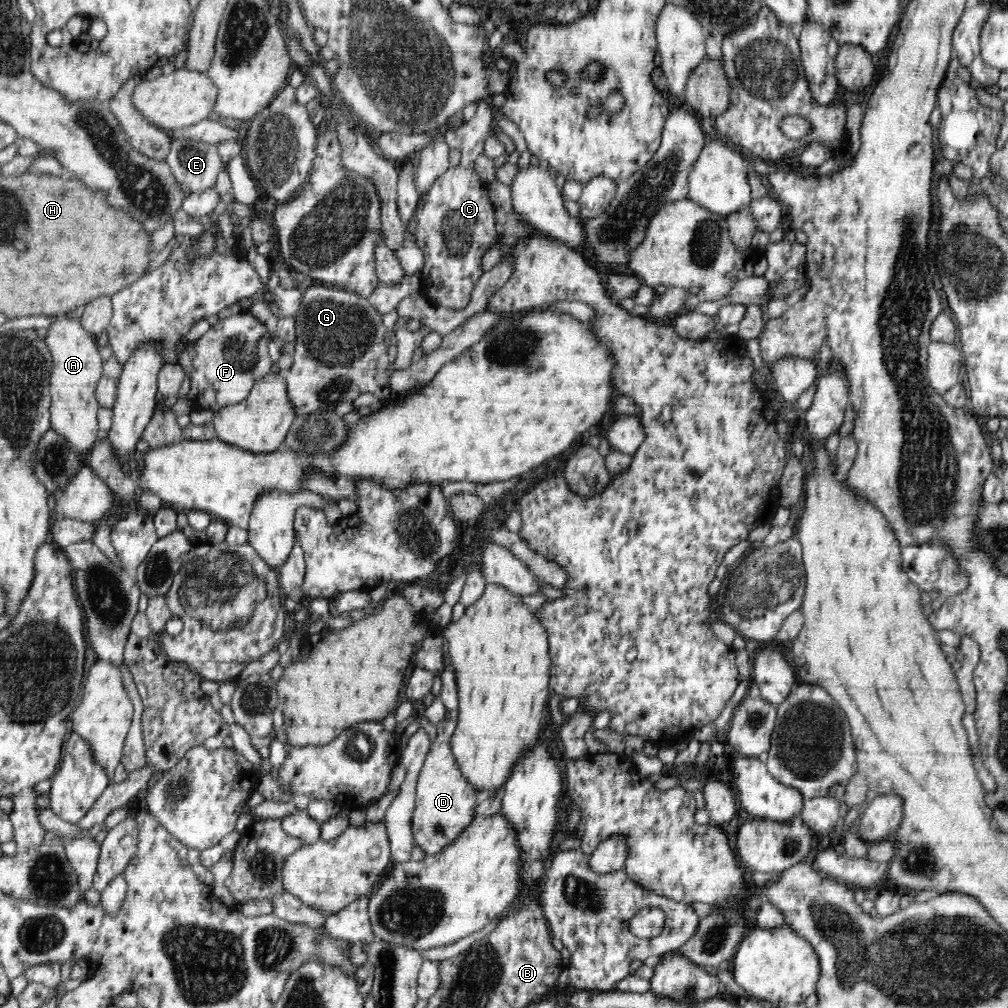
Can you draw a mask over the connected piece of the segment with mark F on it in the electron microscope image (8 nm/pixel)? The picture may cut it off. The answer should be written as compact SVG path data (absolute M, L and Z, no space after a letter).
M244 311L218 319L200 338L187 342L177 362L190 378L189 399L197 408L214 413L242 402L258 380L271 372L270 336L266 325L249 311Z

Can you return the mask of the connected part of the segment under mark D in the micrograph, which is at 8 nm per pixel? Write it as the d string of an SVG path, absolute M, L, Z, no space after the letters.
M442 720L437 723L437 736L431 742L424 766L416 782L416 800L412 817L415 843L427 855L440 852L448 846L474 820L474 809L480 796L477 790L462 776L453 755L450 739L457 722Z

